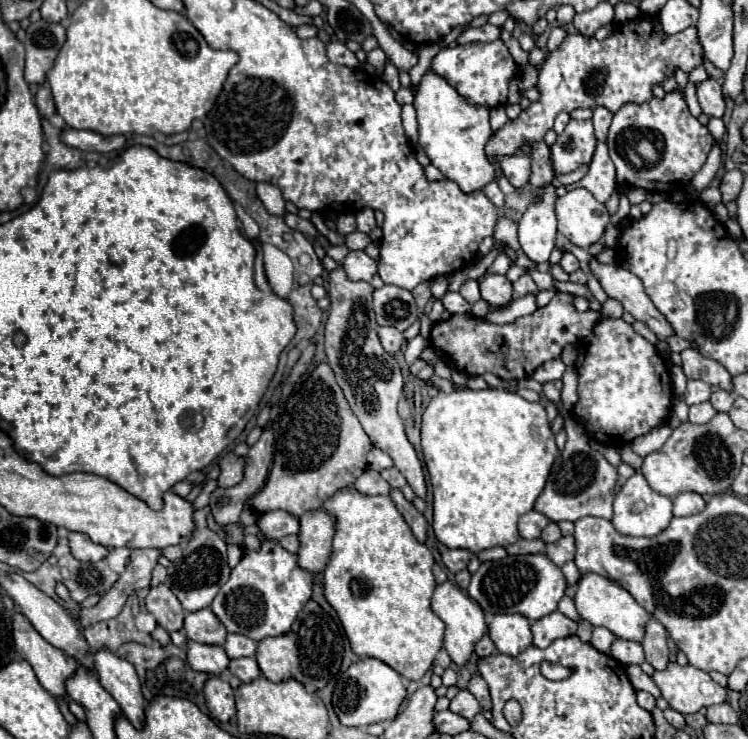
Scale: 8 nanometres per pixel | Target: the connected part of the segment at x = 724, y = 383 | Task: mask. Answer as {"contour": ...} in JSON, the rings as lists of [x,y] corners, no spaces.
{"contour":[[[683,350],[681,352],[681,368],[687,378],[697,378],[707,384],[715,384],[727,392],[731,392],[731,374],[719,362],[699,354],[699,350]]]}

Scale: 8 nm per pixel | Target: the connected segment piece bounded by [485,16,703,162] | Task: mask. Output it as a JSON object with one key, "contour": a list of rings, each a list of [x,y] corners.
{"contour":[[[641,16],[631,20],[603,42],[581,34],[569,34],[557,50],[547,54],[539,70],[539,100],[531,102],[531,106],[523,110],[519,118],[507,120],[507,124],[489,138],[485,154],[489,162],[495,162],[497,156],[531,156],[531,142],[543,140],[545,132],[553,128],[553,120],[559,112],[573,112],[575,108],[593,110],[597,106],[617,112],[627,102],[647,102],[653,96],[651,86],[655,82],[661,84],[665,76],[675,72],[675,68],[691,72],[695,66],[701,66],[701,62],[703,46],[699,46],[697,28],[687,28],[675,36],[665,36],[657,16]]]}

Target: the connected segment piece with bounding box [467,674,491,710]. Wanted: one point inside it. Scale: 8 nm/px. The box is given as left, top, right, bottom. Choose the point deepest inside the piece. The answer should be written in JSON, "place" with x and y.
{"place":[478,687]}

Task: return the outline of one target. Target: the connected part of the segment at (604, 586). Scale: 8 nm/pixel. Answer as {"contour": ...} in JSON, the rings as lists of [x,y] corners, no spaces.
{"contour":[[[587,572],[579,578],[577,594],[575,594],[573,600],[575,600],[579,616],[589,620],[593,626],[605,626],[617,638],[641,642],[643,632],[645,632],[645,622],[649,620],[649,614],[645,612],[643,606],[639,606],[639,602],[623,586],[619,586],[619,584],[611,582],[609,578],[603,578],[595,572]]]}

